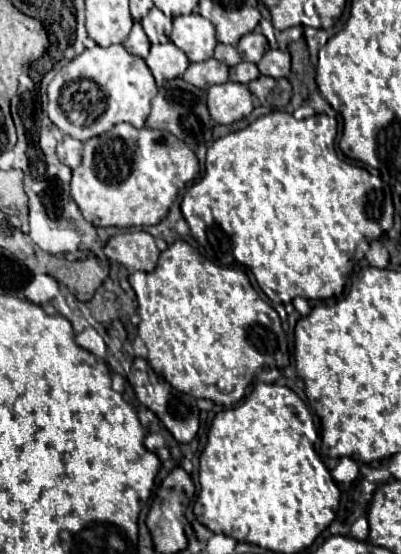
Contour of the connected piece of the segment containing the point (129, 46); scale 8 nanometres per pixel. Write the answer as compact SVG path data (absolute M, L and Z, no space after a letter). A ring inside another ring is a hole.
M136 22L128 40L124 42L124 48L134 54L134 56L140 56L140 58L146 58L148 56L148 48L150 48L150 42L148 42L148 36L144 34L142 26Z

